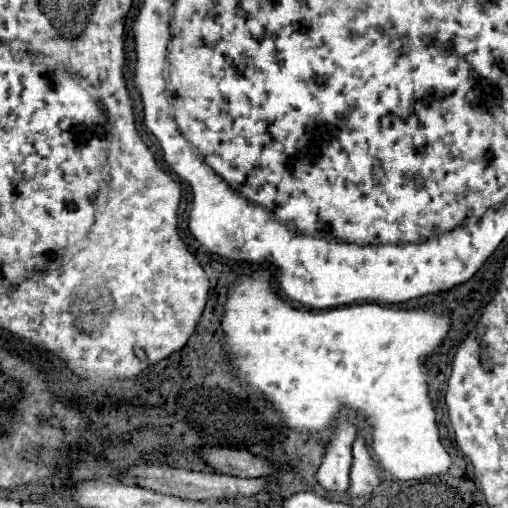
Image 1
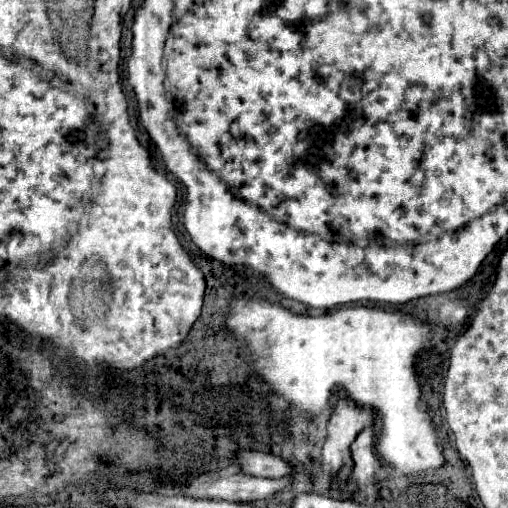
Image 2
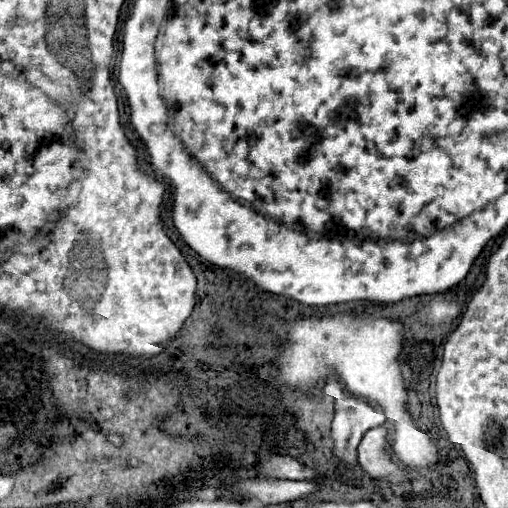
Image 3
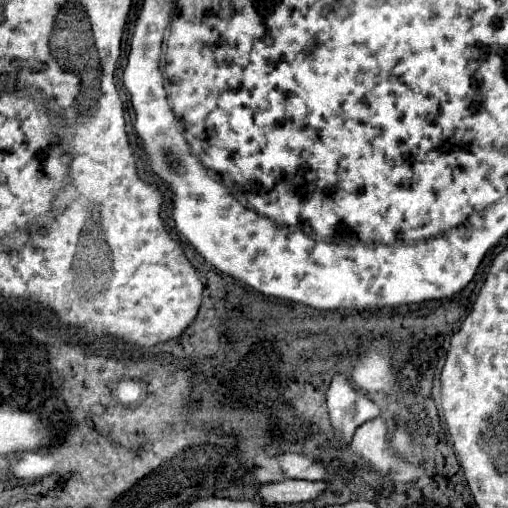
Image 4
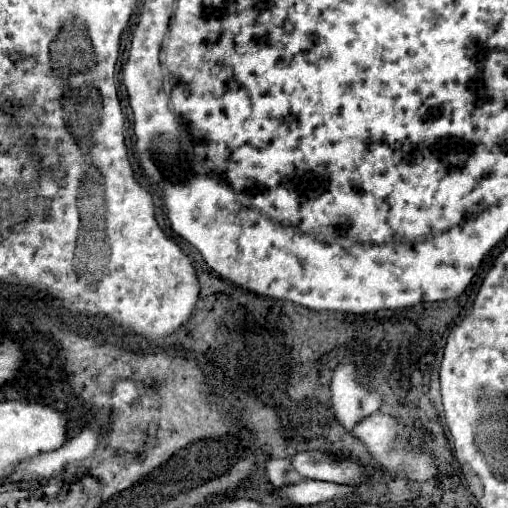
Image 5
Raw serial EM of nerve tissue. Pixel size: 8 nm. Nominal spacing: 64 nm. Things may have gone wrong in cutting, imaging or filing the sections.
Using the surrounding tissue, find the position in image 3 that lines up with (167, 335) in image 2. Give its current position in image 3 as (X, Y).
(161, 333)

